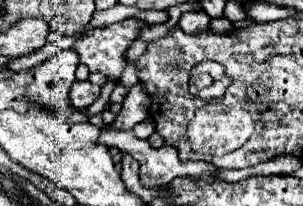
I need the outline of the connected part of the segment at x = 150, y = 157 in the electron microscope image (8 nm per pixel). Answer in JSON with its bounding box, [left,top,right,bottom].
[97,128,217,188]

